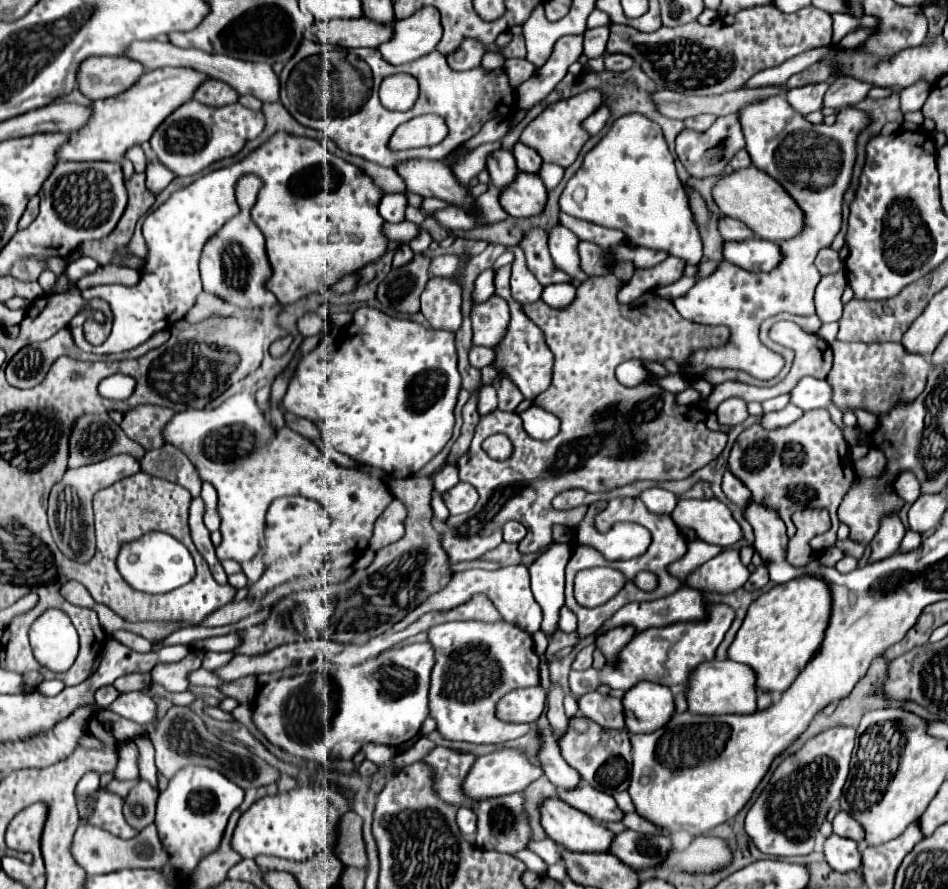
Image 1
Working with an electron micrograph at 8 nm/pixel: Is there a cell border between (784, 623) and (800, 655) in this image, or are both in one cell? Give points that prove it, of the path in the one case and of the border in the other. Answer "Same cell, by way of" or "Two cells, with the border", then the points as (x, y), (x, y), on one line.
Same cell, by way of (795, 639)

